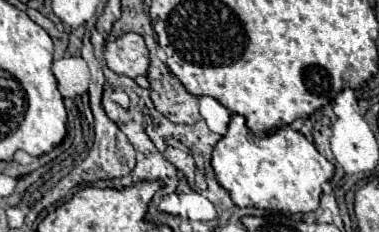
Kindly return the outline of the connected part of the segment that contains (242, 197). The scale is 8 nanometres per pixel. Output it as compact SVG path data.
M241 114L231 116L227 134L215 144L211 166L217 182L231 194L231 200L237 206L255 206L291 214L317 210L323 184L329 182L335 172L333 164L321 156L301 132L283 126L271 136L257 138L247 128Z

